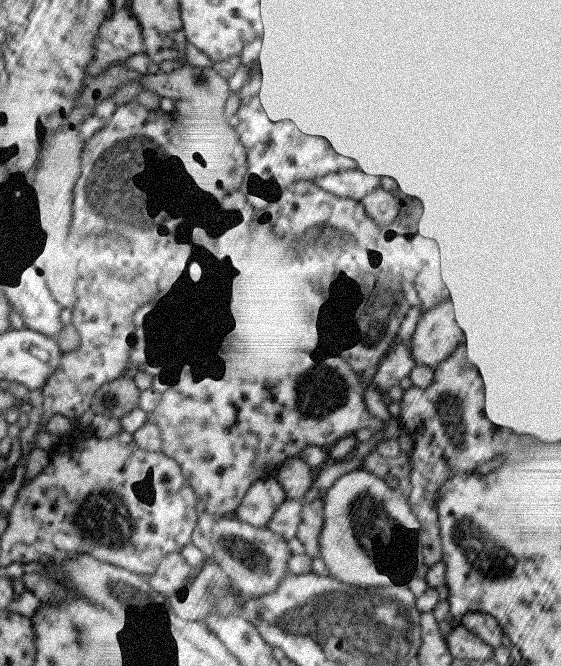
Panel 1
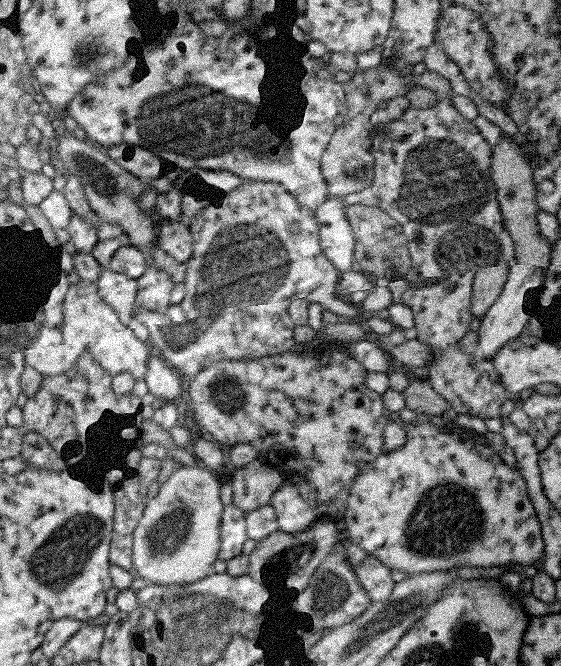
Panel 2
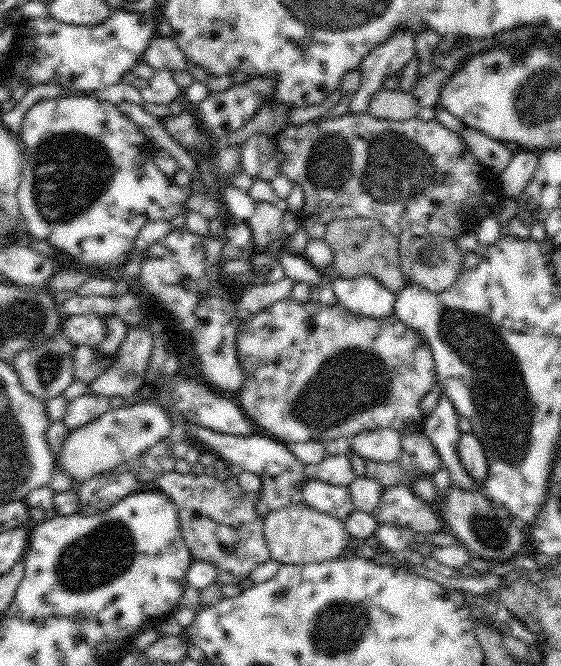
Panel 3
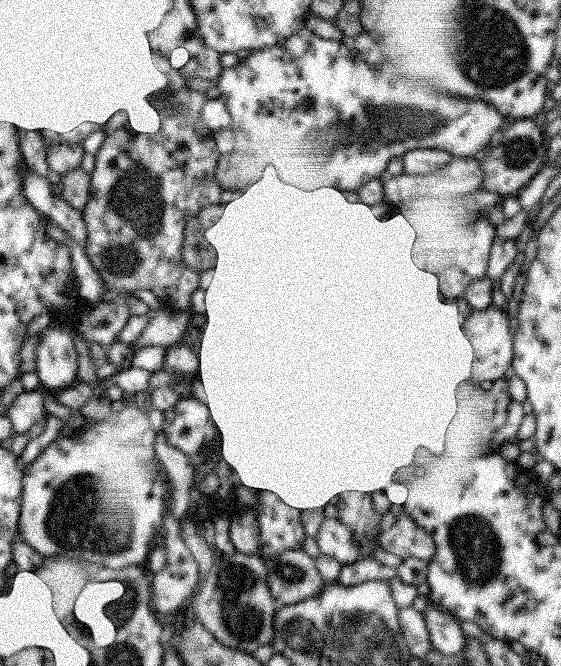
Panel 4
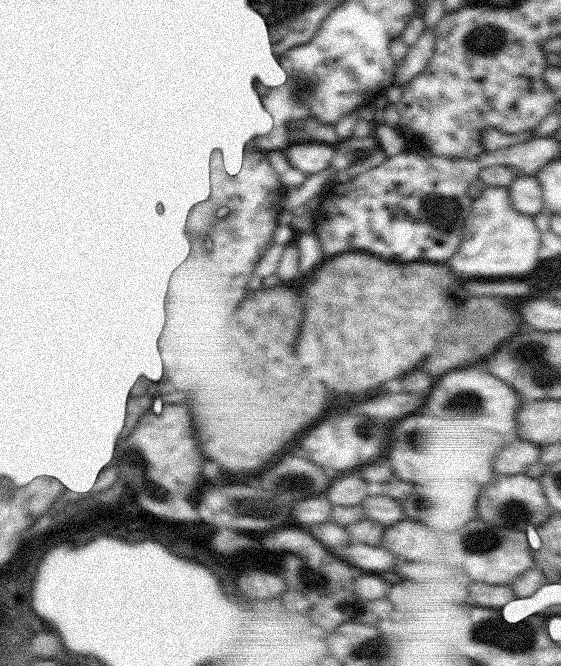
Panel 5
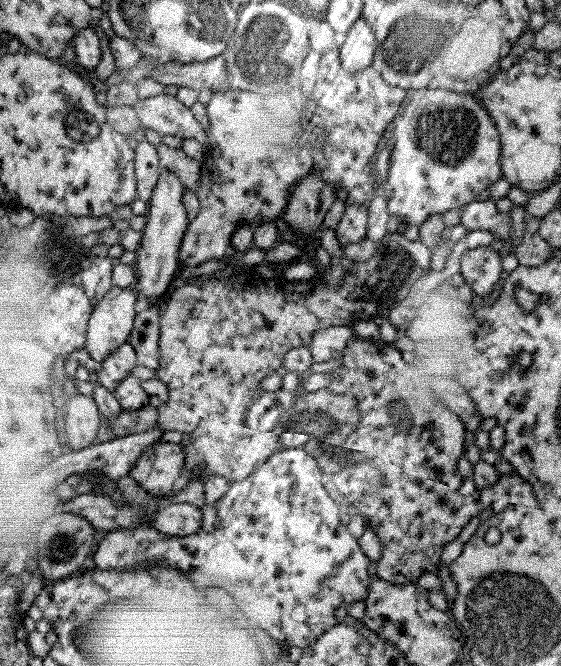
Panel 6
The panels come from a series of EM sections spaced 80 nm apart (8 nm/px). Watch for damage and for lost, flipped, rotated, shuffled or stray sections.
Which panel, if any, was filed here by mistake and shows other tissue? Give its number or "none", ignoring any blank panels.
5

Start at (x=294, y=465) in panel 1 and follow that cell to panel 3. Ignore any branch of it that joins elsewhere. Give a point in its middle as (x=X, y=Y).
(x=125, y=378)

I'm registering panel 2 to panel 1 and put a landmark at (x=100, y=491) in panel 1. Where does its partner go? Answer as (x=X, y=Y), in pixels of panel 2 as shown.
(x=448, y=492)

